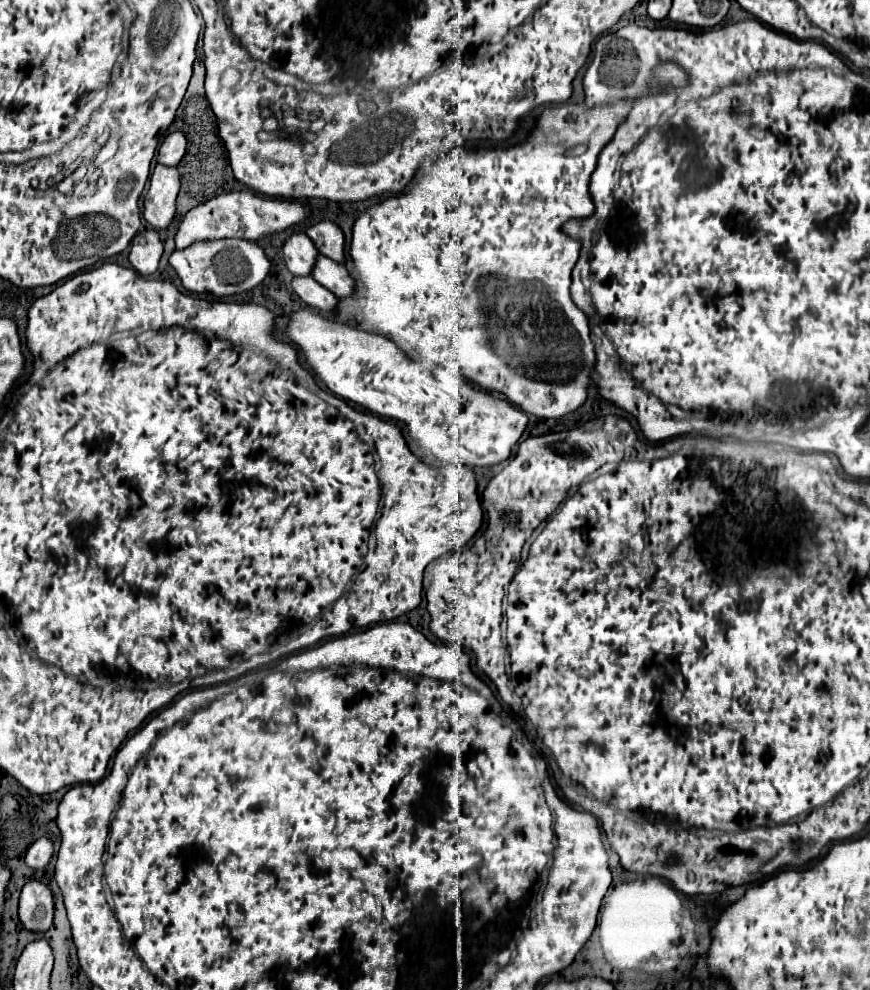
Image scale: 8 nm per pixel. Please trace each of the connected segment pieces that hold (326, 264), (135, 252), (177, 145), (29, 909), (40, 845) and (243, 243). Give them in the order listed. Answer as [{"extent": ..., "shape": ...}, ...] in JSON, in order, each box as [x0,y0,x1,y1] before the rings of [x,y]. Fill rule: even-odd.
[{"extent":[311,256,353,298],"shape":[[[317,256],[317,262],[313,266],[311,276],[321,286],[331,290],[337,298],[345,298],[353,292],[353,278],[349,276],[347,268],[327,256]]]},{"extent":[129,228,163,276],"shape":[[[149,228],[139,232],[131,242],[129,262],[141,276],[149,276],[157,270],[159,258],[163,254],[163,242],[159,240],[157,230]]]},{"extent":[157,132,187,166],"shape":[[[171,132],[163,140],[163,144],[159,146],[157,162],[159,164],[165,164],[165,166],[177,166],[179,160],[183,158],[183,154],[185,154],[185,148],[187,148],[185,134],[183,132]]]},{"extent":[19,880,55,932],"shape":[[[29,880],[21,890],[19,920],[31,932],[47,932],[53,924],[55,898],[47,884],[41,880]]]},{"extent":[25,838,53,870],"shape":[[[39,838],[29,846],[29,850],[25,854],[25,862],[27,862],[27,866],[37,870],[37,868],[45,868],[49,864],[51,856],[53,856],[53,842],[49,838]]]},{"extent":[169,238,271,298],"shape":[[[241,238],[195,242],[185,250],[175,250],[169,258],[169,264],[175,268],[185,290],[192,294],[209,292],[218,298],[255,288],[269,274],[271,266],[263,250],[257,246],[257,242]]]}]

